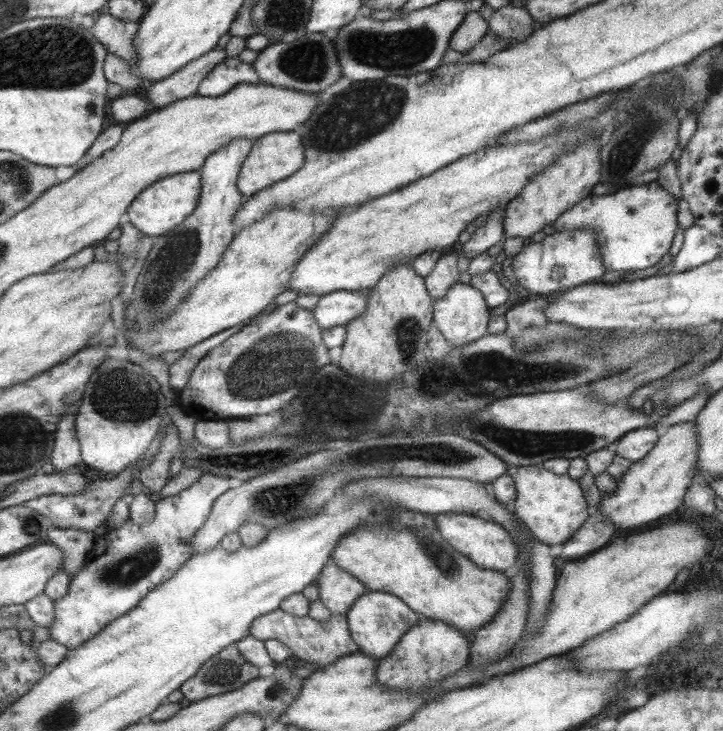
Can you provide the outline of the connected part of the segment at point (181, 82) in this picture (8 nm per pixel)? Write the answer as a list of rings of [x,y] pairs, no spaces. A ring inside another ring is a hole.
[[[218,47],[205,54],[195,62],[187,65],[171,78],[160,80],[146,87],[145,95],[148,101],[156,105],[157,110],[163,109],[175,102],[200,95],[201,86],[214,70],[217,70],[230,58],[228,50]]]

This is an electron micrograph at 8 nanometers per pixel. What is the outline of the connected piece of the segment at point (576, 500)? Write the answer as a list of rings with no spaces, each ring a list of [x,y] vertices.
[[[513,465],[507,473],[517,489],[513,512],[539,542],[548,546],[562,545],[589,518],[591,509],[585,500],[581,484],[568,473],[554,474],[541,465]]]

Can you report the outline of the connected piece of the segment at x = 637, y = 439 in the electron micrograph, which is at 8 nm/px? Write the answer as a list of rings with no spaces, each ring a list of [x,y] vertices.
[[[655,427],[637,428],[627,432],[615,442],[616,454],[632,462],[642,460],[656,446],[659,436]]]

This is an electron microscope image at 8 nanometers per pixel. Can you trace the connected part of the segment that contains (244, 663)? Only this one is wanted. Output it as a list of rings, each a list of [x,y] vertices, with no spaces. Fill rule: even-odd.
[[[236,642],[211,658],[202,666],[202,670],[181,688],[186,693],[186,698],[192,702],[201,701],[218,694],[240,690],[260,676],[260,667],[244,656]]]

